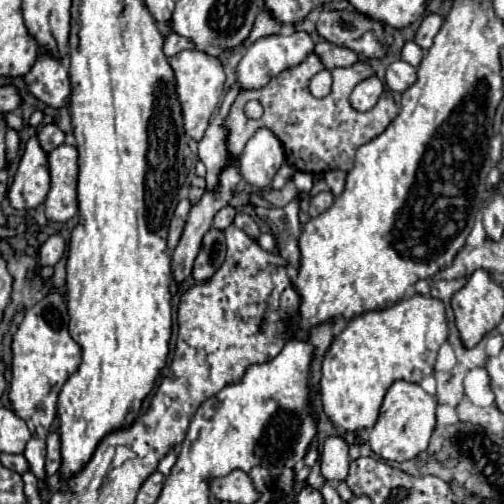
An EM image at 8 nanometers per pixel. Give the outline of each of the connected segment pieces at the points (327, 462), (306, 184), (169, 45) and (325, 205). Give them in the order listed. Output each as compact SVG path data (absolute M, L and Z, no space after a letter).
M330 436L324 442L324 452L320 458L322 476L328 478L328 482L344 482L348 476L348 444L340 436Z
M296 172L294 174L294 184L296 184L296 188L298 190L304 190L304 192L310 192L312 190L312 174L308 174L308 172Z
M170 34L168 38L166 38L166 42L164 42L164 54L166 54L166 58L172 58L172 56L176 56L180 50L188 50L192 46L192 42L188 40L188 38L184 38L184 36L178 36L178 34Z
M330 190L316 194L316 196L310 200L310 216L322 214L324 210L328 210L328 208L332 206L332 202L334 202L334 194L332 194Z

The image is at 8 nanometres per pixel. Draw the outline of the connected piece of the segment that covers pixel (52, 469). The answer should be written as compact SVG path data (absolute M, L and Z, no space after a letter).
M52 432L46 440L46 476L56 474L60 468L60 438Z

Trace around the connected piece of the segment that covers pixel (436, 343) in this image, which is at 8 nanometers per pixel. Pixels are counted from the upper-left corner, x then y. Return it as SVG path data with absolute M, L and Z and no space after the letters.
M414 294L382 312L354 318L328 348L322 362L320 400L330 422L344 432L372 428L386 390L396 380L420 382L434 372L440 346L448 338L444 304L432 296Z

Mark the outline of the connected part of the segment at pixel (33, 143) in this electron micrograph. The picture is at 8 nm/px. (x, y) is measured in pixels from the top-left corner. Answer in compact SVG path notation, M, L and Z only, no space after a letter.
M34 136L26 144L26 150L14 174L14 182L8 190L10 206L16 210L38 208L40 204L44 204L48 190L50 190L48 158Z

